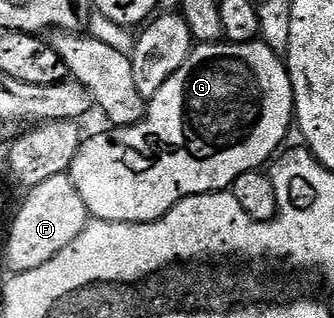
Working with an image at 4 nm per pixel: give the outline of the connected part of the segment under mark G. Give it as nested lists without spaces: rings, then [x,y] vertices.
[[[260,39],[232,45],[229,43],[198,43],[193,46],[190,54],[184,61],[184,65],[171,75],[153,98],[148,101],[145,120],[137,122],[132,126],[122,128],[107,128],[107,133],[94,133],[81,142],[79,150],[76,151],[75,159],[70,165],[69,175],[72,183],[76,183],[76,191],[80,191],[80,199],[88,207],[91,218],[99,221],[115,221],[116,223],[148,223],[149,221],[159,221],[176,202],[183,197],[195,197],[205,193],[220,193],[229,190],[240,175],[244,175],[253,169],[262,169],[265,161],[269,162],[287,144],[286,136],[295,124],[294,116],[294,92],[290,82],[290,72],[286,69],[285,60],[272,51]]]

